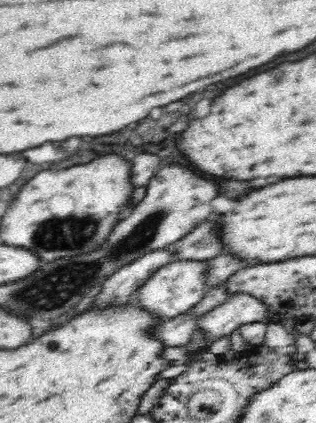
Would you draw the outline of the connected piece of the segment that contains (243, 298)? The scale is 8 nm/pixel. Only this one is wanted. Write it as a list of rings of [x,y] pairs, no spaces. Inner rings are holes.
[[[245,293],[232,294],[224,304],[201,317],[197,331],[205,331],[211,342],[229,337],[234,330],[255,322],[269,323],[269,311],[263,302]]]

